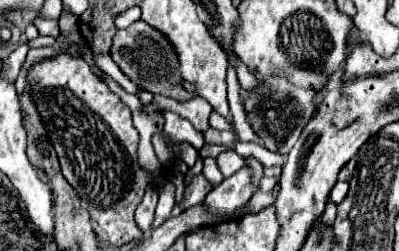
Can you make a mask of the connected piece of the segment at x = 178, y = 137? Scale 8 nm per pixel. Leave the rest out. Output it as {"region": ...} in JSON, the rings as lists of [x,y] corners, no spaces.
{"region":[[[165,111],[163,117],[165,117],[163,133],[165,133],[165,137],[167,137],[173,145],[191,143],[195,149],[201,149],[201,147],[205,145],[203,135],[201,135],[199,131],[195,131],[193,125],[191,125],[187,119],[183,119],[183,117],[179,117],[179,115],[171,113],[171,111]]]}

